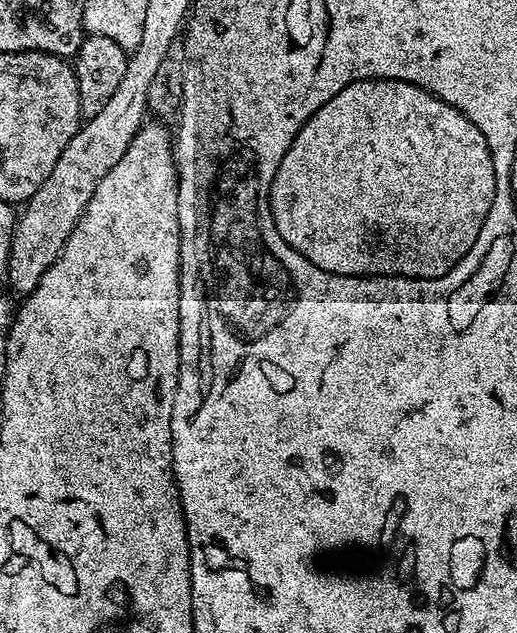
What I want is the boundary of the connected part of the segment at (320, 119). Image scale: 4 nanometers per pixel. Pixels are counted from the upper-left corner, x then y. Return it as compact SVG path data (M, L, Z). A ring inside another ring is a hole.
M381 77L350 83L346 87L342 87L342 91L338 91L338 95L334 95L334 99L322 103L322 107L318 107L318 111L314 111L314 115L310 115L310 119L298 131L294 143L290 143L286 158L286 173L287 169L288 229L286 225L286 236L288 246L301 253L306 259L310 259L310 263L314 263L314 267L322 267L322 271L330 271L334 275L342 275L343 277L415 277L419 279L446 275L446 271L450 271L454 267L454 263L458 263L458 259L462 259L462 255L466 255L466 251L470 251L470 247L474 247L474 239L478 239L478 231L482 231L482 223L486 223L486 215L490 215L490 203L494 203L494 191L496 190L494 159L490 151L490 143L486 143L486 135L482 135L482 131L478 131L478 127L474 127L474 123L470 123L470 119L466 119L462 110L450 107L450 103L438 99L435 93L428 93L414 83L399 81L398 79L382 79Z

